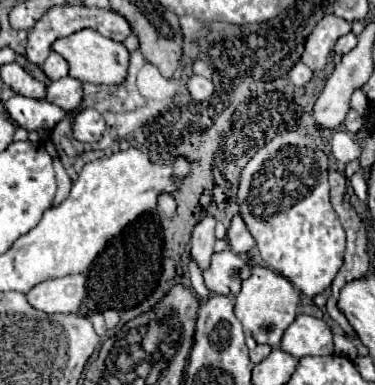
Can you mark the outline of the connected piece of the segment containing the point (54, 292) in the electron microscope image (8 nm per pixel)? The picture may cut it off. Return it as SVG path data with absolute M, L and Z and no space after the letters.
M85 274L47 280L25 294L27 302L45 314L77 312L85 298Z

